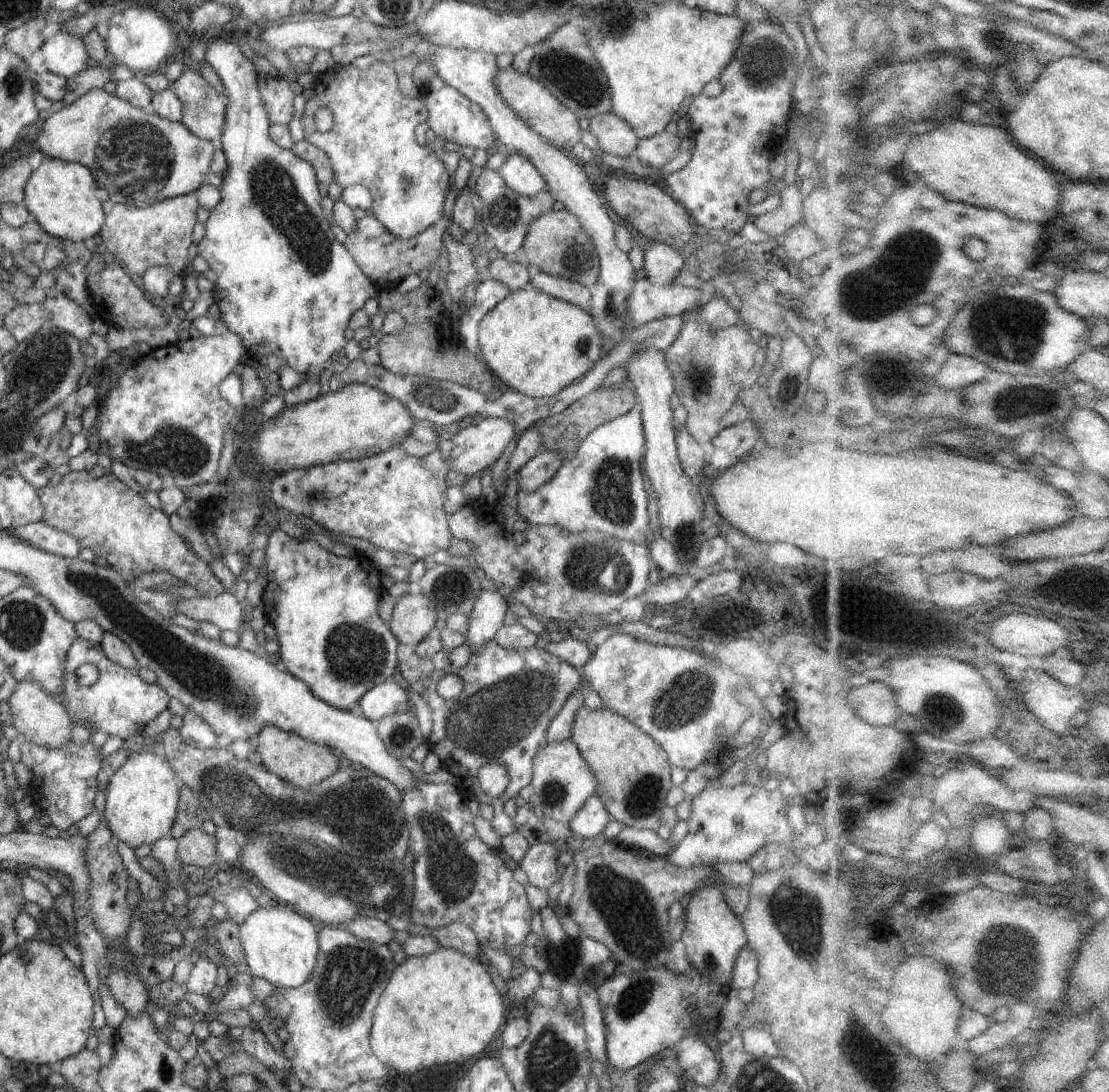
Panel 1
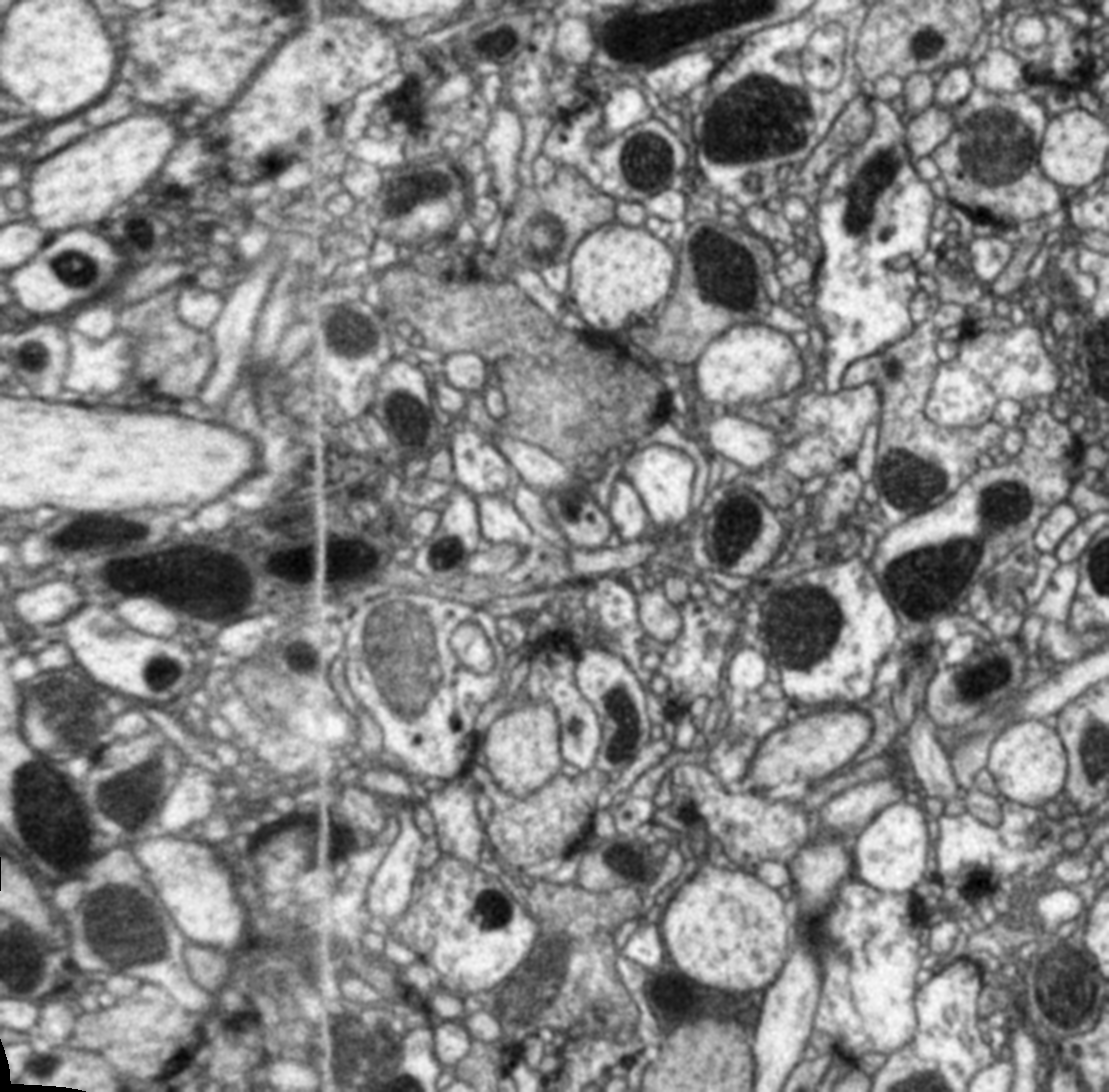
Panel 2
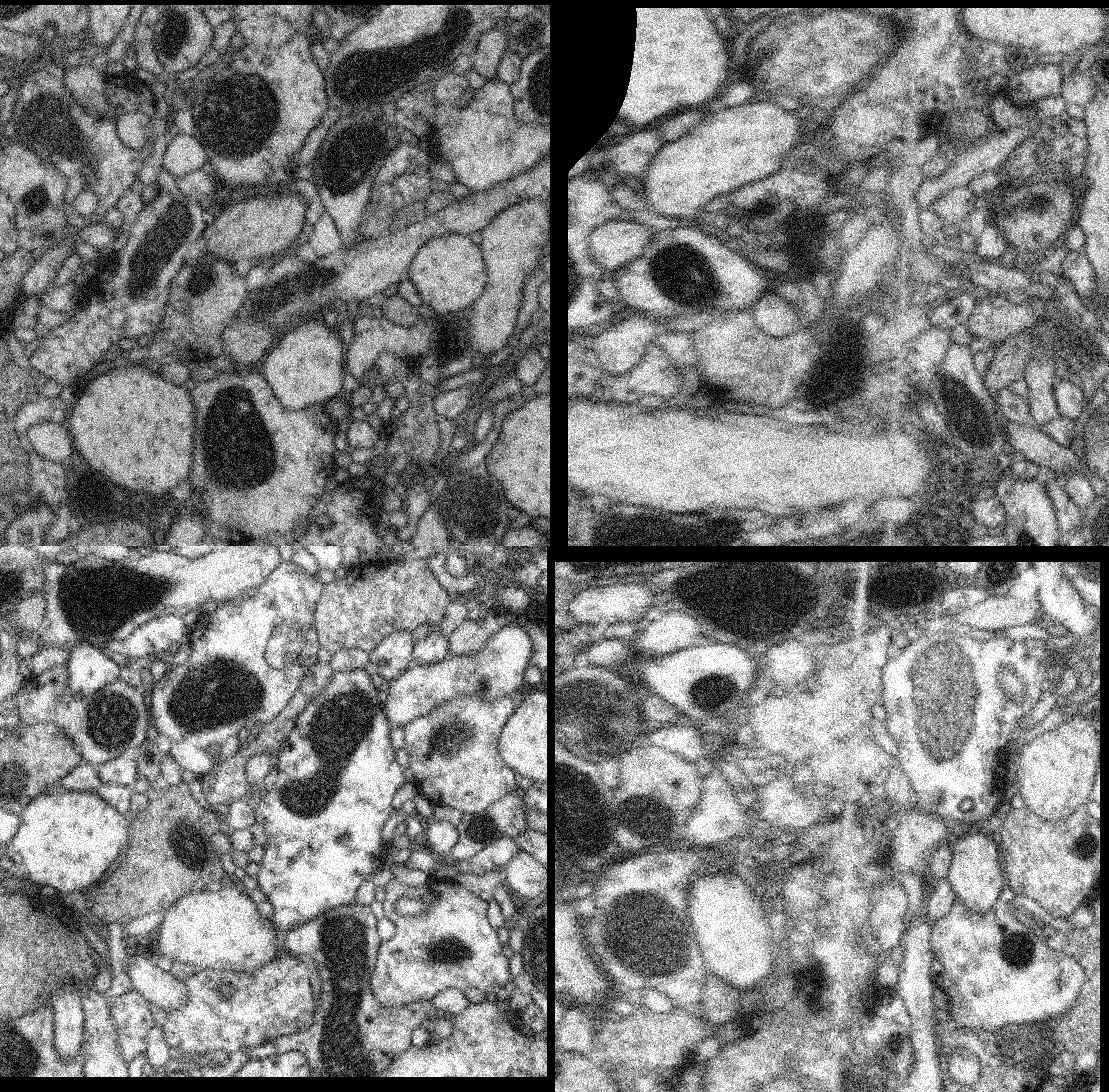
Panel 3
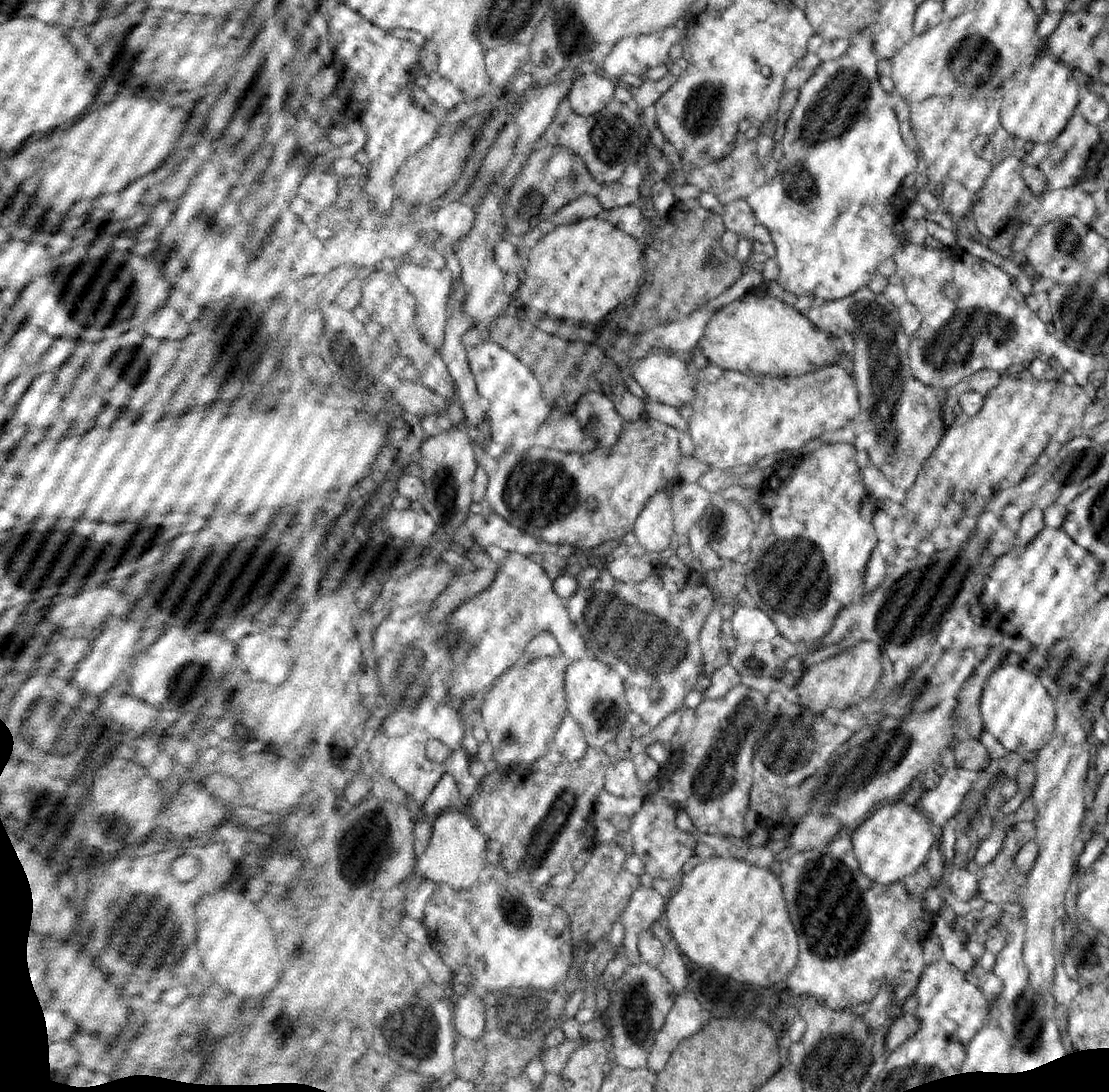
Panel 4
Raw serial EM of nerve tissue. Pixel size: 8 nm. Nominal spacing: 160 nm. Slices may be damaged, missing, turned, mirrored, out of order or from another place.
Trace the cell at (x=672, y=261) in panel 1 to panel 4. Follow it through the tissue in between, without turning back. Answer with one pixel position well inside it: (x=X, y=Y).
(x=456, y=220)

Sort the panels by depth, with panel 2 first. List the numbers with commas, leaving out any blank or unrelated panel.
2, 3, 4, 1

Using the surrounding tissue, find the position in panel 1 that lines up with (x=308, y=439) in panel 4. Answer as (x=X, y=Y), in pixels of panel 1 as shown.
(x=824, y=489)

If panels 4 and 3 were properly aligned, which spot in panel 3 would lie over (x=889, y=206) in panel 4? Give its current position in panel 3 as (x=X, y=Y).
(x=378, y=822)

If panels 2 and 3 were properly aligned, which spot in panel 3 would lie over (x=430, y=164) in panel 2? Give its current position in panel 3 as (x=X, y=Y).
(x=1022, y=187)

